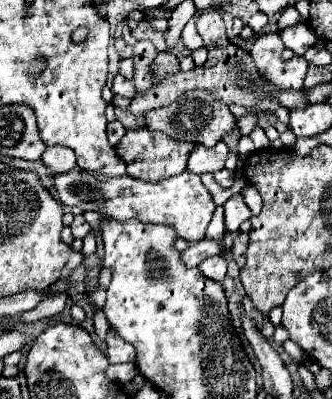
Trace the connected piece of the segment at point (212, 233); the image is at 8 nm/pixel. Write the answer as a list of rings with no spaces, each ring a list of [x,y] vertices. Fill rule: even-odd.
[[[218,206],[218,208],[214,210],[212,222],[208,224],[206,238],[216,240],[216,242],[222,246],[222,254],[226,252],[226,246],[224,246],[224,234],[226,234],[226,226],[224,226],[224,208],[222,208],[222,206]]]

